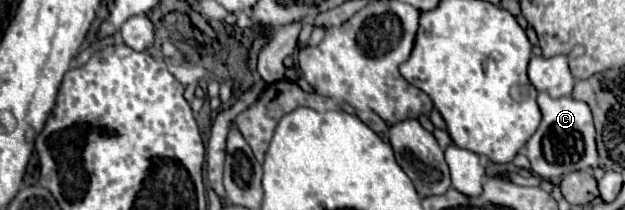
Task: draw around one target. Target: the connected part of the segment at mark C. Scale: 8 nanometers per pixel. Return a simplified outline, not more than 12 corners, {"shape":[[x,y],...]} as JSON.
{"shape":[[537,95],[531,169],[551,179],[597,167],[589,105]]}

